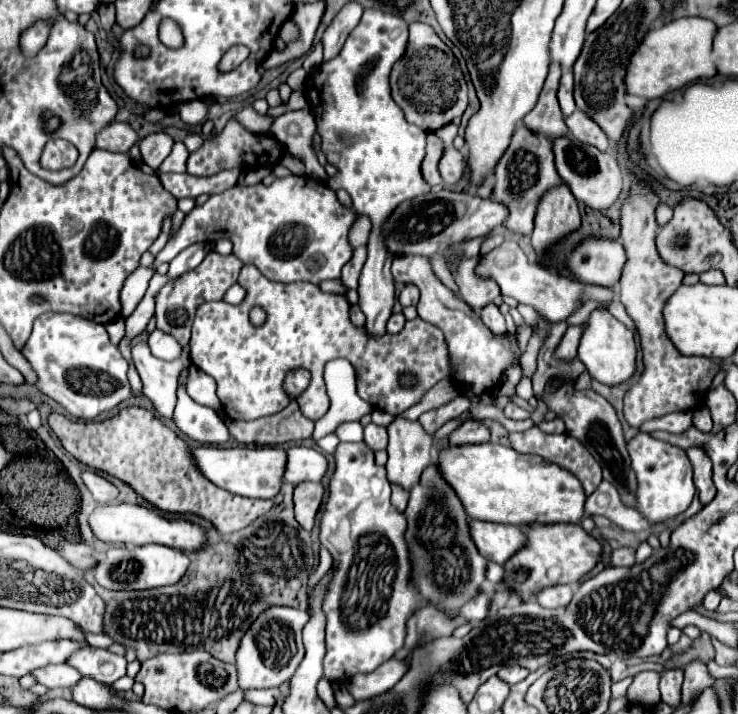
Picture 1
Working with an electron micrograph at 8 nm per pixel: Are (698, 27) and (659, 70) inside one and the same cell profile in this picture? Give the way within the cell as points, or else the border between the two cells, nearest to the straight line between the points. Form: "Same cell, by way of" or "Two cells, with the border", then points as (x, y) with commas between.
Same cell, by way of (678, 54)

